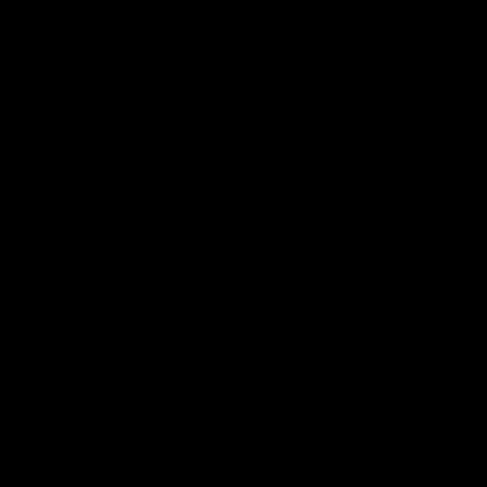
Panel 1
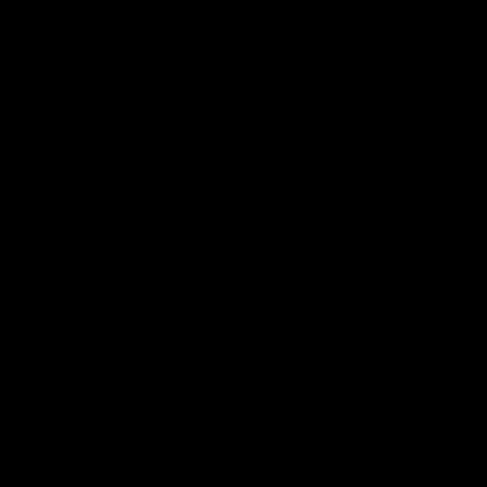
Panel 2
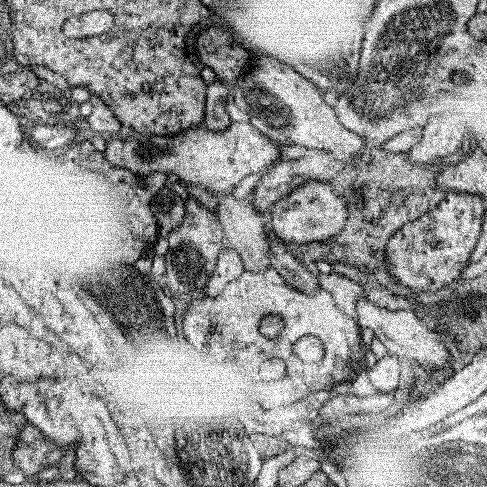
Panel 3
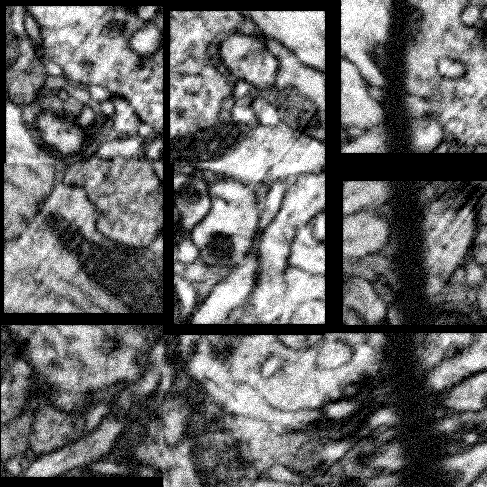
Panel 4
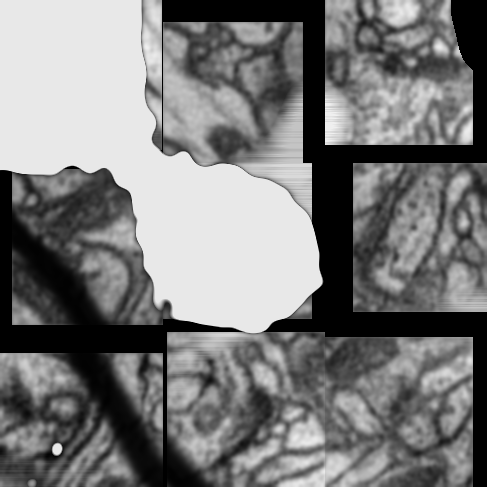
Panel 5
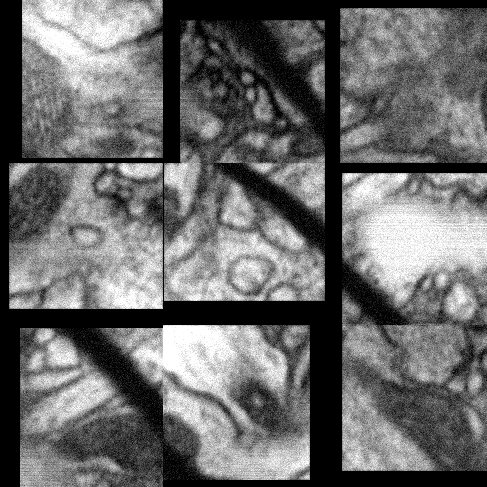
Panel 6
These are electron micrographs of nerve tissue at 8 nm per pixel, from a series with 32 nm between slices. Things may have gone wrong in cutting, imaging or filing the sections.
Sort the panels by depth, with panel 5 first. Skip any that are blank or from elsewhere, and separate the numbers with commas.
5, 4, 6, 3

